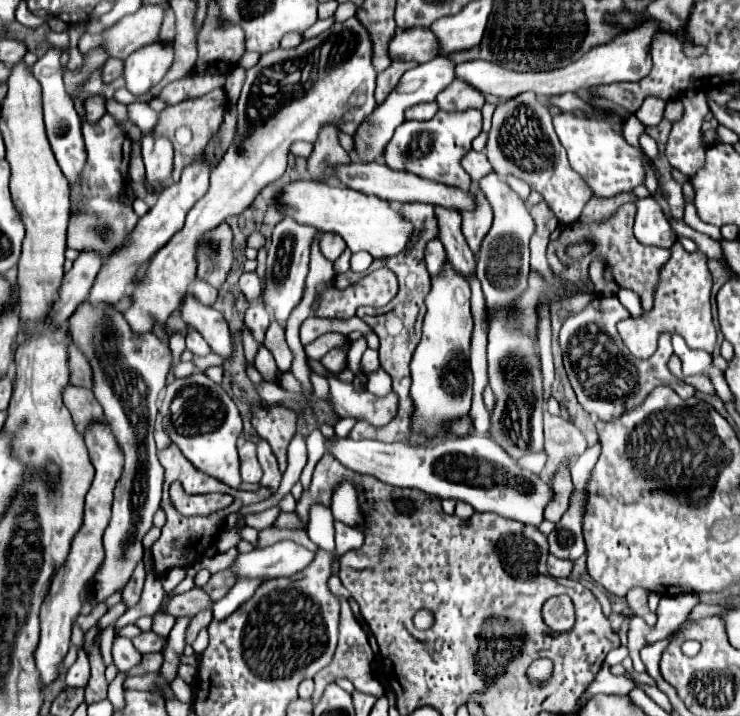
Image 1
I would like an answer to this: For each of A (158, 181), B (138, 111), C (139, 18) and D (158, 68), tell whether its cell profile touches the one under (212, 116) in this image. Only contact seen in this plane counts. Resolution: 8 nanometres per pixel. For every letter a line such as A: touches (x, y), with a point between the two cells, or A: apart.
A: touches (172, 151)
B: touches (155, 124)
C: apart
D: apart

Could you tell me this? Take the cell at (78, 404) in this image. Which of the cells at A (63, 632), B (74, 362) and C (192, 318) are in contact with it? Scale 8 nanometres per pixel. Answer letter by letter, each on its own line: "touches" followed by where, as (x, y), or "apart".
A: touches (90, 424)
B: touches (80, 386)
C: apart

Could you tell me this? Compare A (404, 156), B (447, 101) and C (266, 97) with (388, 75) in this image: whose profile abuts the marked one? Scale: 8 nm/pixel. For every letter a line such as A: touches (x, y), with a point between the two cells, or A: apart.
A: apart
B: apart
C: touches (374, 89)

